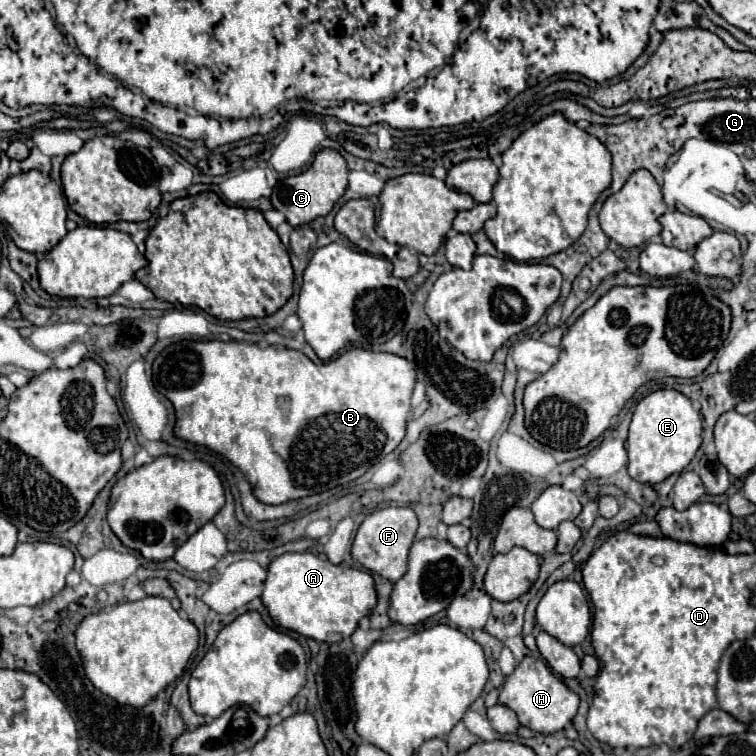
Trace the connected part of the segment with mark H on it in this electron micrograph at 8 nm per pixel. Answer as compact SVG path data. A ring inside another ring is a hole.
M526 656L514 668L514 672L506 676L504 686L500 688L498 704L514 710L522 726L540 734L554 734L576 716L580 698L572 690L568 690L568 686L560 678L556 678L542 660Z

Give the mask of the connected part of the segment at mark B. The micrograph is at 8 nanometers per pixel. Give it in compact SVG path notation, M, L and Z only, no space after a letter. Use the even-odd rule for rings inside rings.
M182 340L176 342L168 348L164 348L158 358L152 364L152 380L156 390L166 396L176 412L176 424L174 424L174 436L192 444L200 444L206 446L218 454L222 454L224 458L228 458L236 468L242 470L242 474L246 476L246 480L252 486L254 496L264 502L264 504L284 504L290 500L298 500L298 498L306 498L312 494L320 494L326 490L332 490L336 486L348 484L356 478L360 478L372 464L376 464L382 456L390 454L400 440L406 434L406 422L410 416L410 396L416 384L416 372L412 362L408 362L406 358L394 356L394 354L386 354L386 352L372 352L372 350L362 350L362 348L350 348L344 354L340 354L336 360L324 362L324 364L314 364L310 358L306 358L302 352L298 350L276 350L274 346L266 346L266 348L258 348L256 344L246 344L246 342L220 342L220 340L198 340L198 342L190 342L190 340Z

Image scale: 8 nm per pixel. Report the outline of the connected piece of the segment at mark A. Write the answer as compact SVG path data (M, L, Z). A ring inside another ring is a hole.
M288 552L270 562L268 578L262 592L262 604L266 606L274 624L284 630L298 632L316 642L340 642L358 628L358 620L362 616L370 614L376 604L376 590L372 576L364 570L342 570L340 566L330 564L324 556L316 556L312 552Z

